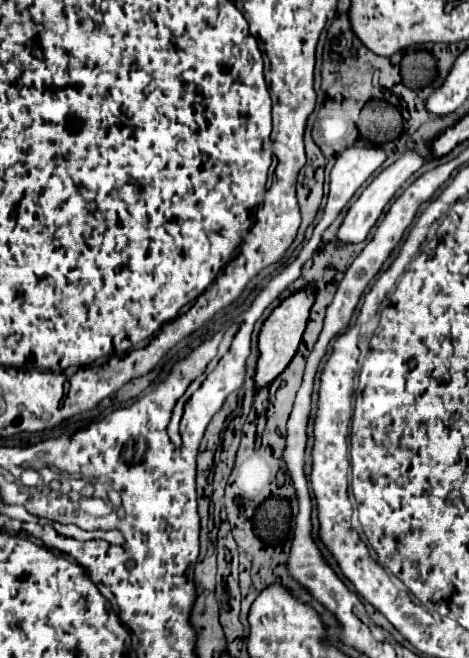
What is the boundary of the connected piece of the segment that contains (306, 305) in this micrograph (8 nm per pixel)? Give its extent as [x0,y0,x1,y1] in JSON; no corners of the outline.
[253,287,315,391]

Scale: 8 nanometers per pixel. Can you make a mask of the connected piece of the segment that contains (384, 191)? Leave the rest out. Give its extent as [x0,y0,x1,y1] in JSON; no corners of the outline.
[337,151,425,245]

